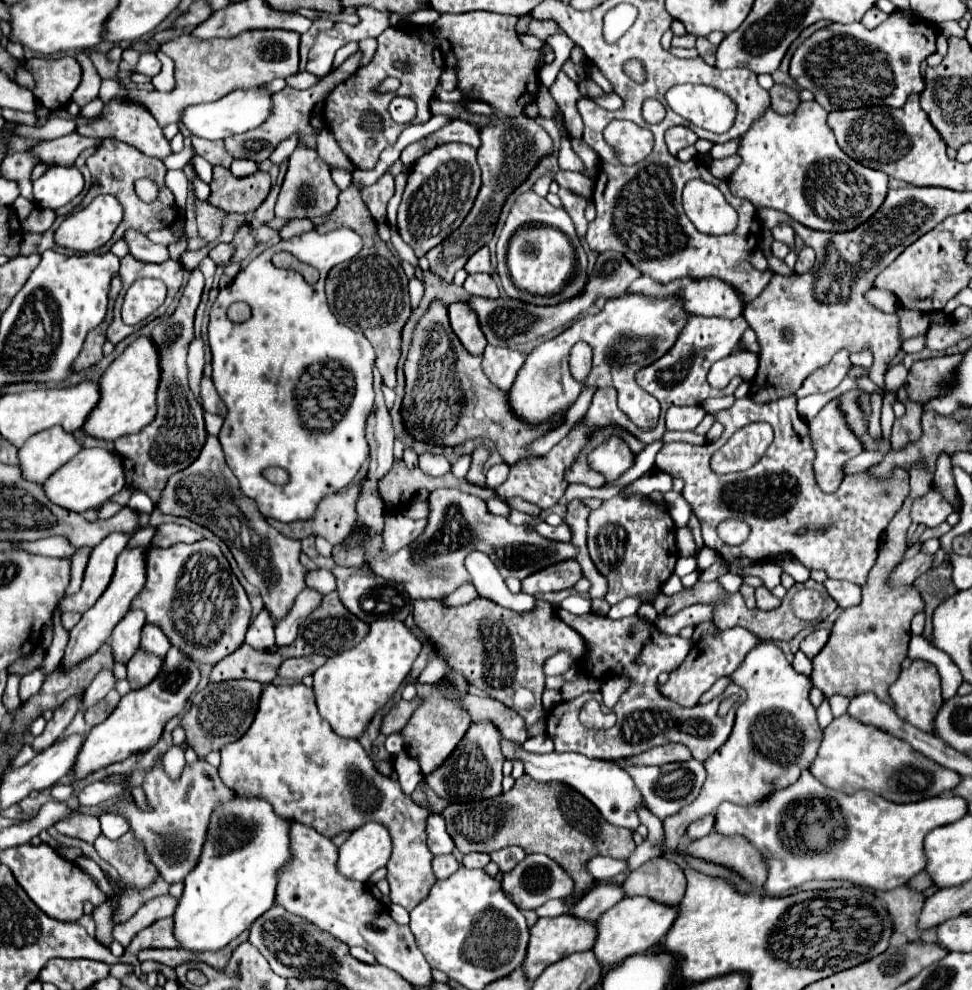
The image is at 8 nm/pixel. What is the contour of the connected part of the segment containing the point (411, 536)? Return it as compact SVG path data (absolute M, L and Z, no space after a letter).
M387 513L383 529L383 553L395 555L401 547L415 541L425 529L427 519L412 520L404 518L403 513Z

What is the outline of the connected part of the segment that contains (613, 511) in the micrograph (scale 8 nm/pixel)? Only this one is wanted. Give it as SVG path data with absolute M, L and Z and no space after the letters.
M613 497L601 509L591 511L587 531L589 555L607 579L607 603L617 603L625 597L645 597L663 587L673 575L679 557L675 545L675 525L665 509L643 505L643 497Z

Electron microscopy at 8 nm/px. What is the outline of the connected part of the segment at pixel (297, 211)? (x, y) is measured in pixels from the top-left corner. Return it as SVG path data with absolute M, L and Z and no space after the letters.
M297 145L293 155L289 157L289 169L275 205L275 217L279 219L295 219L295 217L307 217L317 221L319 217L331 213L337 205L339 189L331 179L329 167L319 159L317 151L307 149L303 145Z

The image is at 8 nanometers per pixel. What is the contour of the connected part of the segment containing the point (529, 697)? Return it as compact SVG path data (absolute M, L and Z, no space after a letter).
M479 597L467 605L461 605L461 607L445 607L445 605L441 605L441 599L429 599L429 601L415 601L413 619L415 619L415 625L433 643L435 653L445 657L447 665L453 671L463 673L471 687L477 687L477 689L485 691L489 697L507 705L509 709L515 709L525 719L527 727L545 719L545 709L541 705L541 693L545 689L545 675L541 671L543 661L559 651L567 651L573 657L573 661L577 661L577 663L581 663L587 657L585 639L575 629L571 629L567 623L561 621L559 615L555 613L555 609L551 609L551 603L547 603L547 601L537 601L537 609L533 613L513 613L483 597Z

